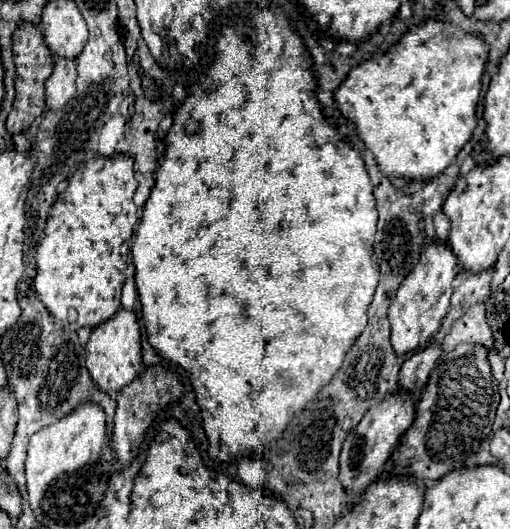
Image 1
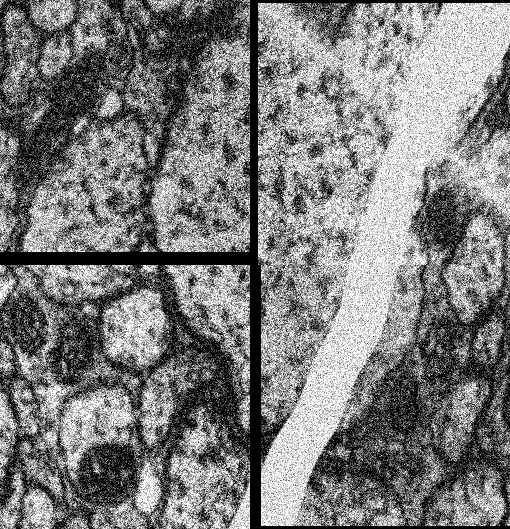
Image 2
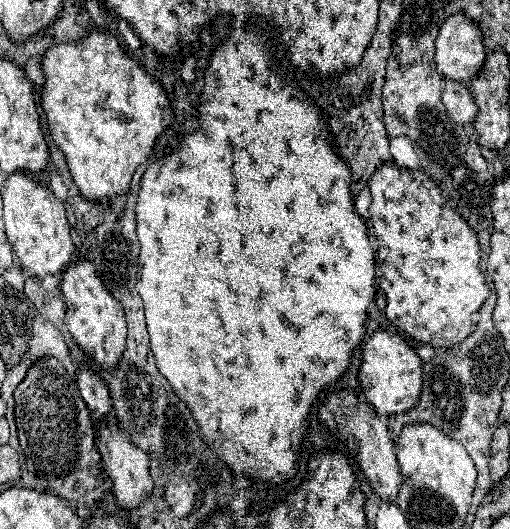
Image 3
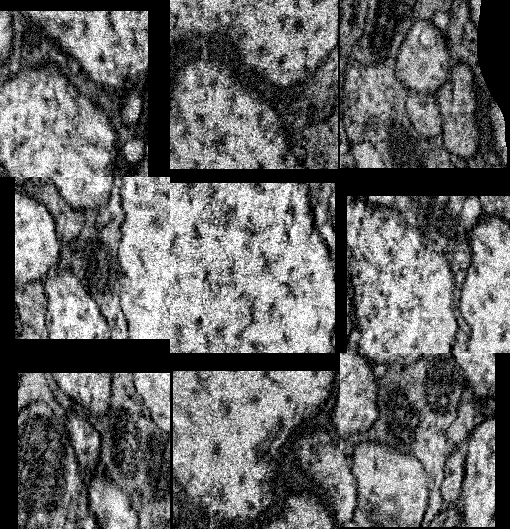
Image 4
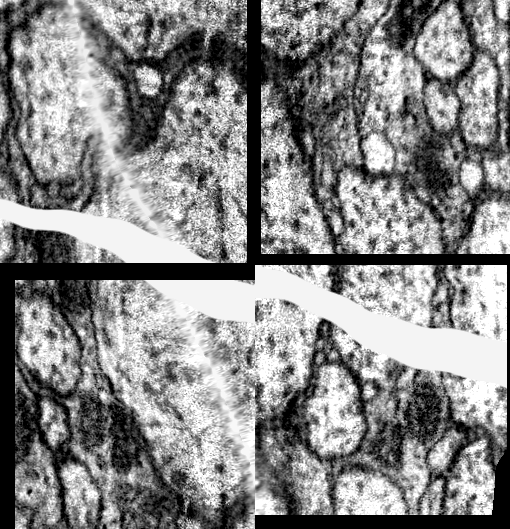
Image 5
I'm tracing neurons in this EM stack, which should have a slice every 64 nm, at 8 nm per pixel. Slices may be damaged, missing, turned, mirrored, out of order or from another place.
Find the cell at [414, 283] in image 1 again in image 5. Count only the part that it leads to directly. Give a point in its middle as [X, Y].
[48, 346]

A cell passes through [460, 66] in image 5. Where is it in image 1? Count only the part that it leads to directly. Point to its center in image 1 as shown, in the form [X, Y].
[64, 27]

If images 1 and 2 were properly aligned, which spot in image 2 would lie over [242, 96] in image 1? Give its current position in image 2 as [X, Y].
[265, 59]

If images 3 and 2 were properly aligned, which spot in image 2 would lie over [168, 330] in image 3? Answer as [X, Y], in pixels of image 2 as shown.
[405, 297]

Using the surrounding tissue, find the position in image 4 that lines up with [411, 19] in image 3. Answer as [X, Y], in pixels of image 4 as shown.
[374, 23]

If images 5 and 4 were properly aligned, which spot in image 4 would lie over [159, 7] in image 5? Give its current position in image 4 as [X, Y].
[135, 43]

